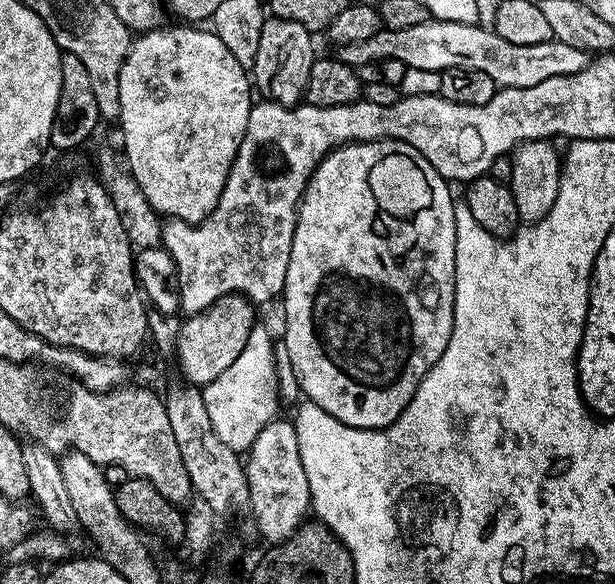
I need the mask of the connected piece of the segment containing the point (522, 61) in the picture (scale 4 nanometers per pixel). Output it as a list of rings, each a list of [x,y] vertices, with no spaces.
[[[428,19],[417,23],[417,27],[382,28],[370,39],[361,39],[361,43],[338,46],[337,57],[352,67],[381,59],[401,59],[408,70],[420,69],[421,72],[432,75],[438,75],[444,69],[465,67],[468,71],[485,71],[485,75],[493,79],[496,87],[505,89],[537,87],[537,83],[545,83],[545,79],[553,79],[557,75],[573,75],[587,66],[588,53],[577,47],[569,47],[569,43],[552,39],[530,43],[529,46],[517,46],[516,43],[503,39],[494,28],[487,26],[486,29],[485,25]]]

